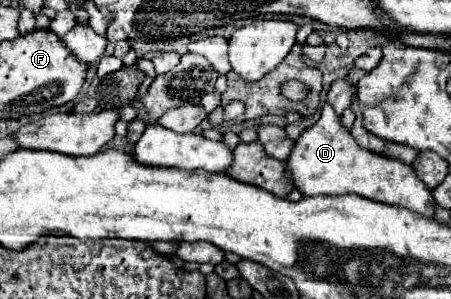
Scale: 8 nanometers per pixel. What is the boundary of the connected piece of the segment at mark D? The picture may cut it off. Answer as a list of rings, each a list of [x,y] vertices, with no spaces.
[[[325,101],[327,113],[307,129],[293,147],[293,153],[287,159],[287,171],[293,177],[295,187],[303,195],[343,195],[355,193],[379,203],[405,207],[425,217],[433,217],[435,199],[431,191],[421,183],[411,165],[405,165],[397,159],[385,159],[373,151],[357,147],[349,129],[341,125],[341,117]]]

